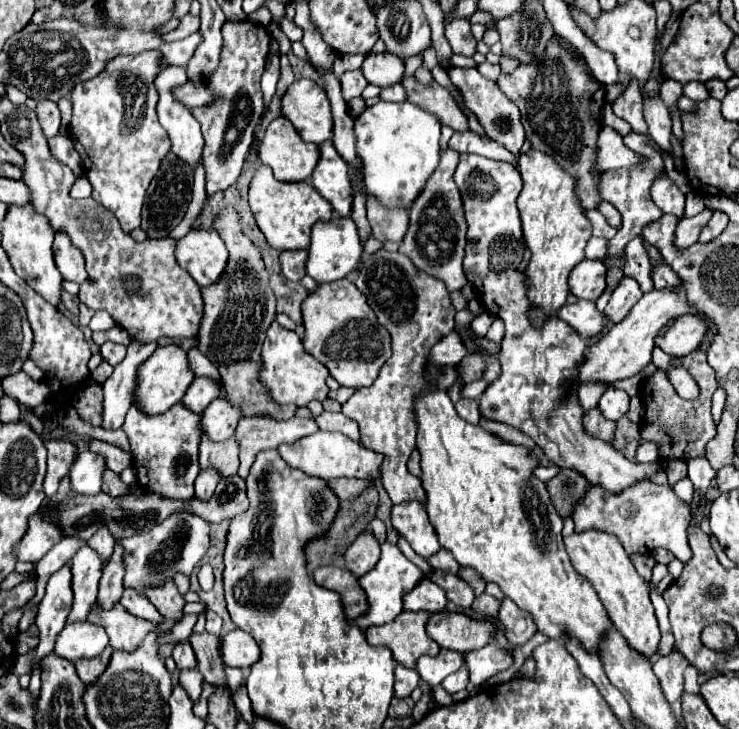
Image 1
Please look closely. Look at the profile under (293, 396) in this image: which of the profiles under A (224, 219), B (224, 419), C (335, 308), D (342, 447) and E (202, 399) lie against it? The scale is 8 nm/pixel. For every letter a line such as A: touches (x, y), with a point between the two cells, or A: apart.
A: touches (261, 367)
B: apart
C: touches (314, 357)
D: apart
E: apart

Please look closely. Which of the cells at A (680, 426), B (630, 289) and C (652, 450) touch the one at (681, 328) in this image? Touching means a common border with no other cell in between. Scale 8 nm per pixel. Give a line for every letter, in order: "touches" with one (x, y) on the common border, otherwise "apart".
A: touches (688, 353)
B: apart
C: apart

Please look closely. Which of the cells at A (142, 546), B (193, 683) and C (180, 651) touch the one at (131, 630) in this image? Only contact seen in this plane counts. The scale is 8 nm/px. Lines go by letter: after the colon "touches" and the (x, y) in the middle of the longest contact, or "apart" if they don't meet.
A: apart
B: apart
C: apart

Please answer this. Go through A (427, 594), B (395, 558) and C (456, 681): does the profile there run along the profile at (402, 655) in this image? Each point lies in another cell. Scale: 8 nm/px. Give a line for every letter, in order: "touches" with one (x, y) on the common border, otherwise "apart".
A: touches (417, 610)
B: touches (384, 622)
C: apart

